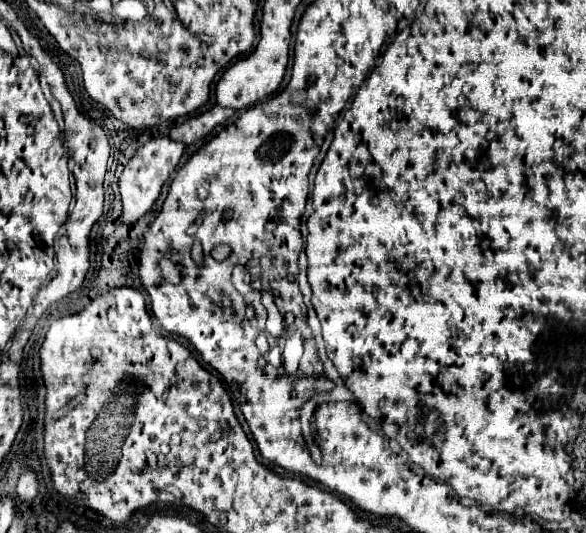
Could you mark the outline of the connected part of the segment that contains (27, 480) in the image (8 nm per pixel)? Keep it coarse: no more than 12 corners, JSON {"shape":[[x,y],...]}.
{"shape":[[25,471],[17,483],[21,503],[33,503],[37,497],[37,479]]}

